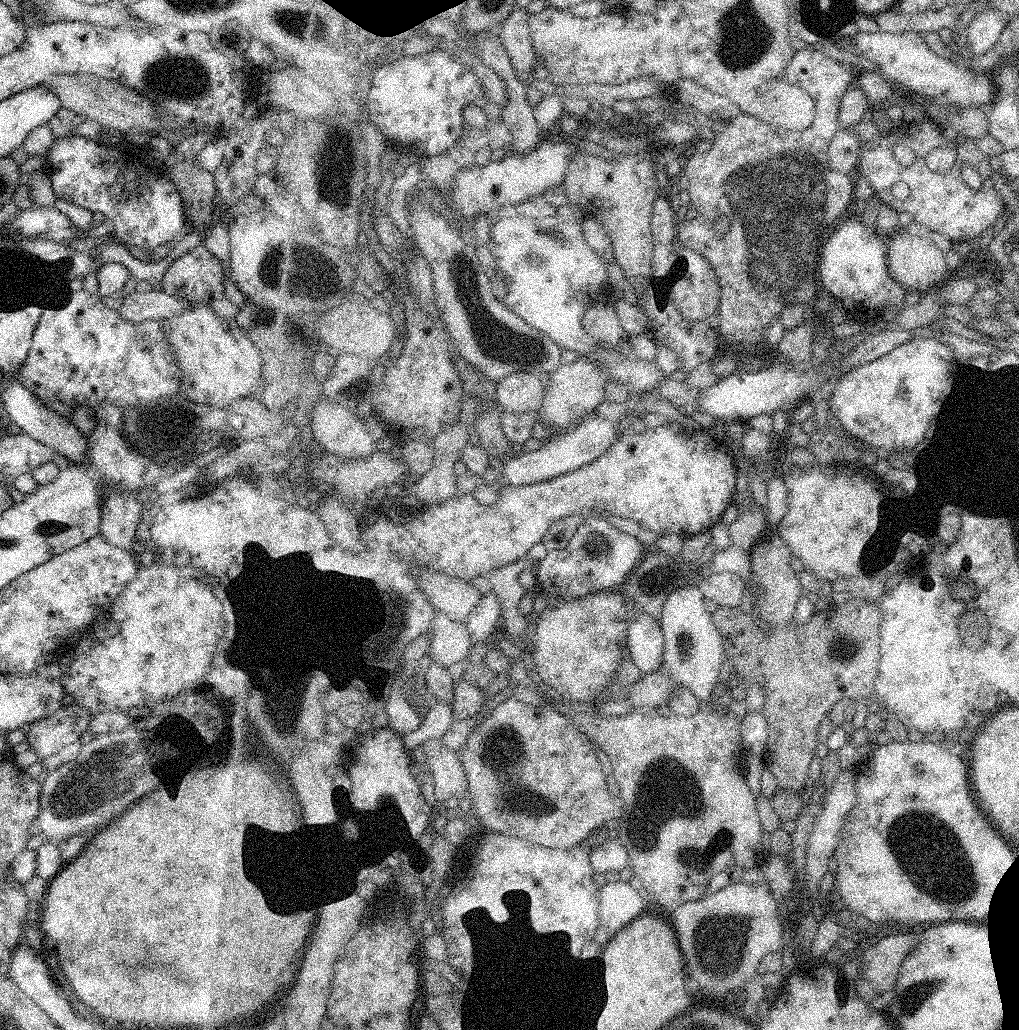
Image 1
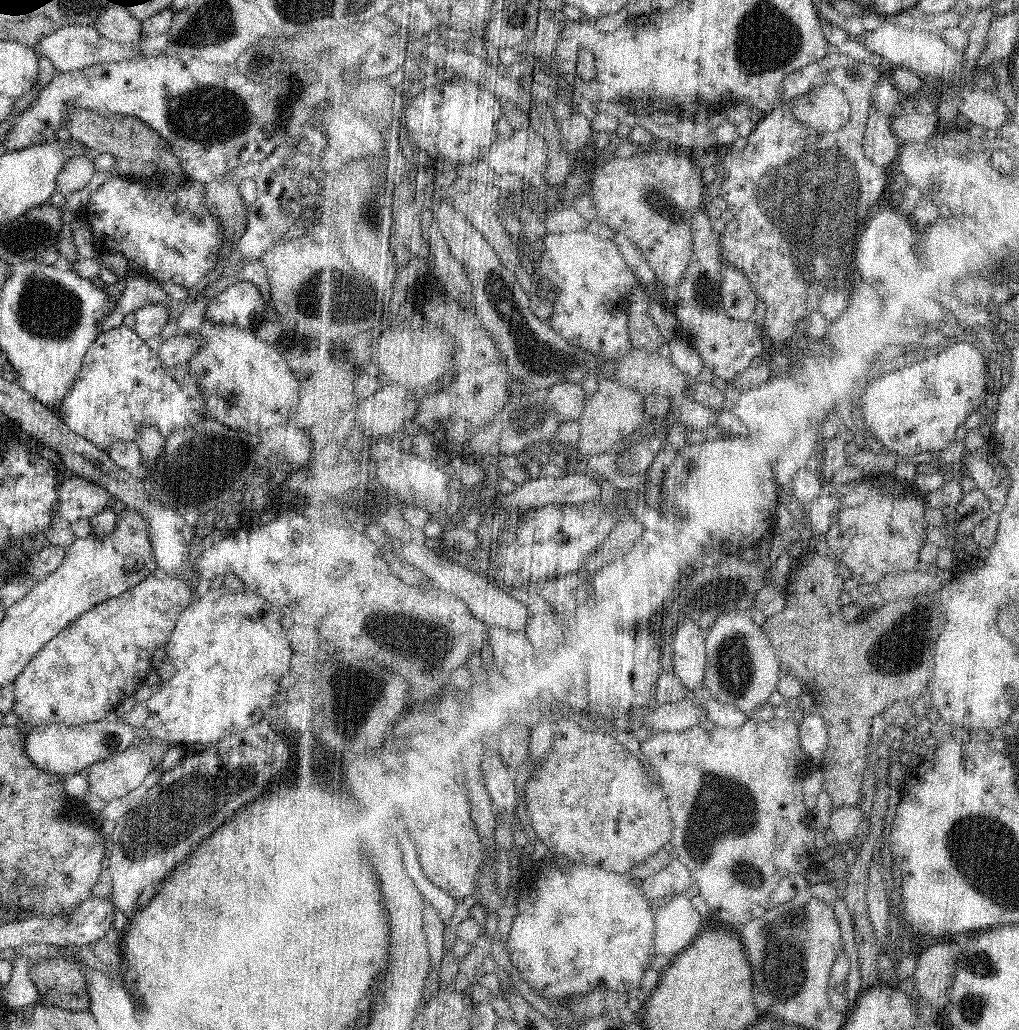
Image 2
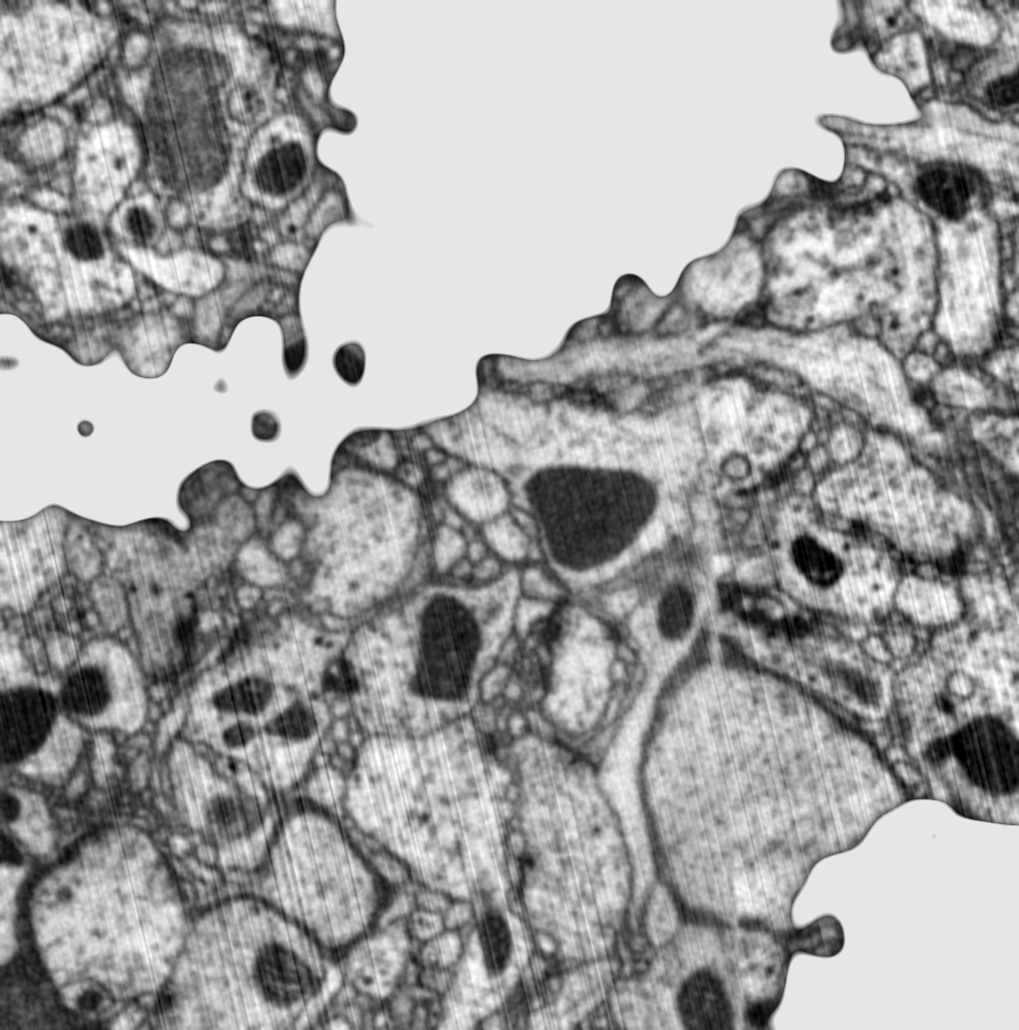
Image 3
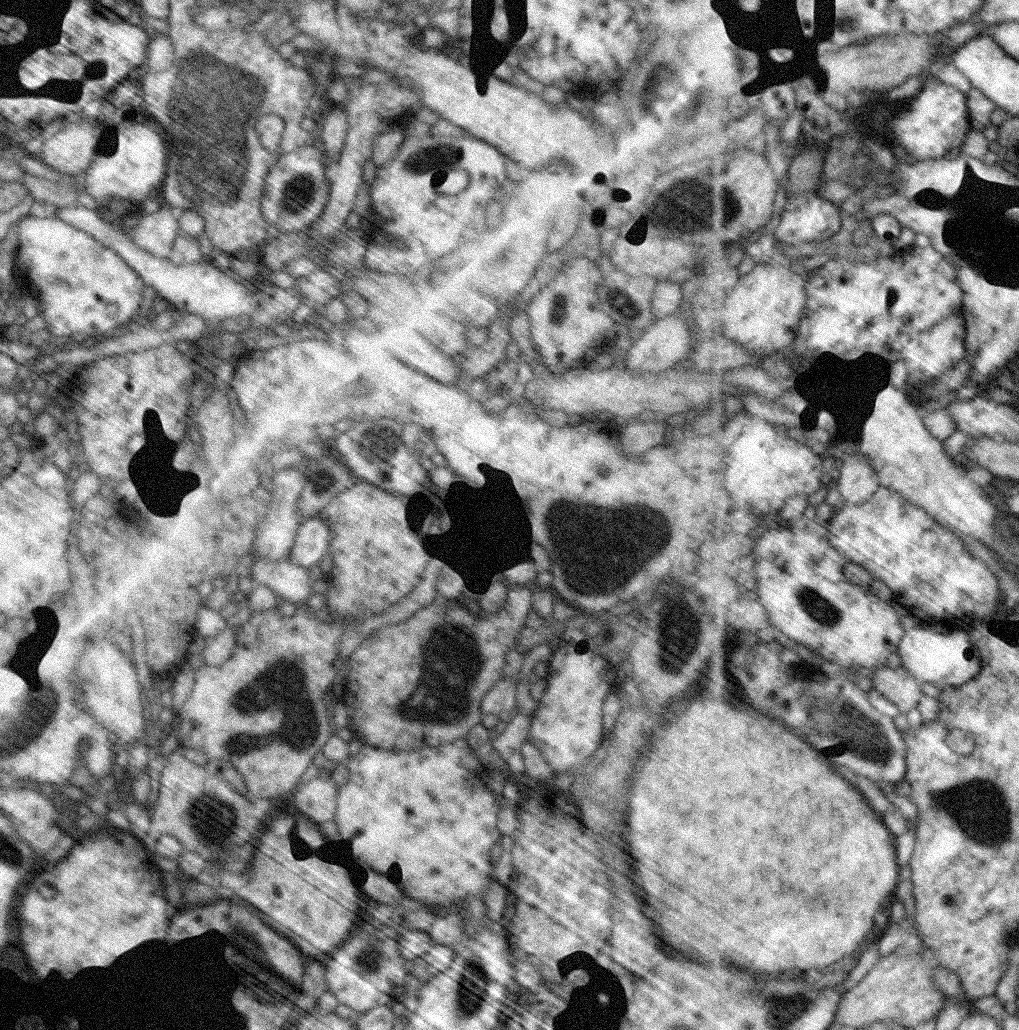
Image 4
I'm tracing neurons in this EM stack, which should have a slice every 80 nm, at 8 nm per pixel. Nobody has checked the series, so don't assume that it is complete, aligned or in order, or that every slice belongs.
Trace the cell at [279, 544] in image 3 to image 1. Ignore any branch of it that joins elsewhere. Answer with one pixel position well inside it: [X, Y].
[645, 641]

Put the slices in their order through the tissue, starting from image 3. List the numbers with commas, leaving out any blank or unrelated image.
3, 4, 1, 2

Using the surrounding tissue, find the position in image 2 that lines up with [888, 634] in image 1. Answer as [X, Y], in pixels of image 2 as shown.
[936, 640]

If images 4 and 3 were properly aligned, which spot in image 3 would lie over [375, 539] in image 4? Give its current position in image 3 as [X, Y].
[364, 523]

